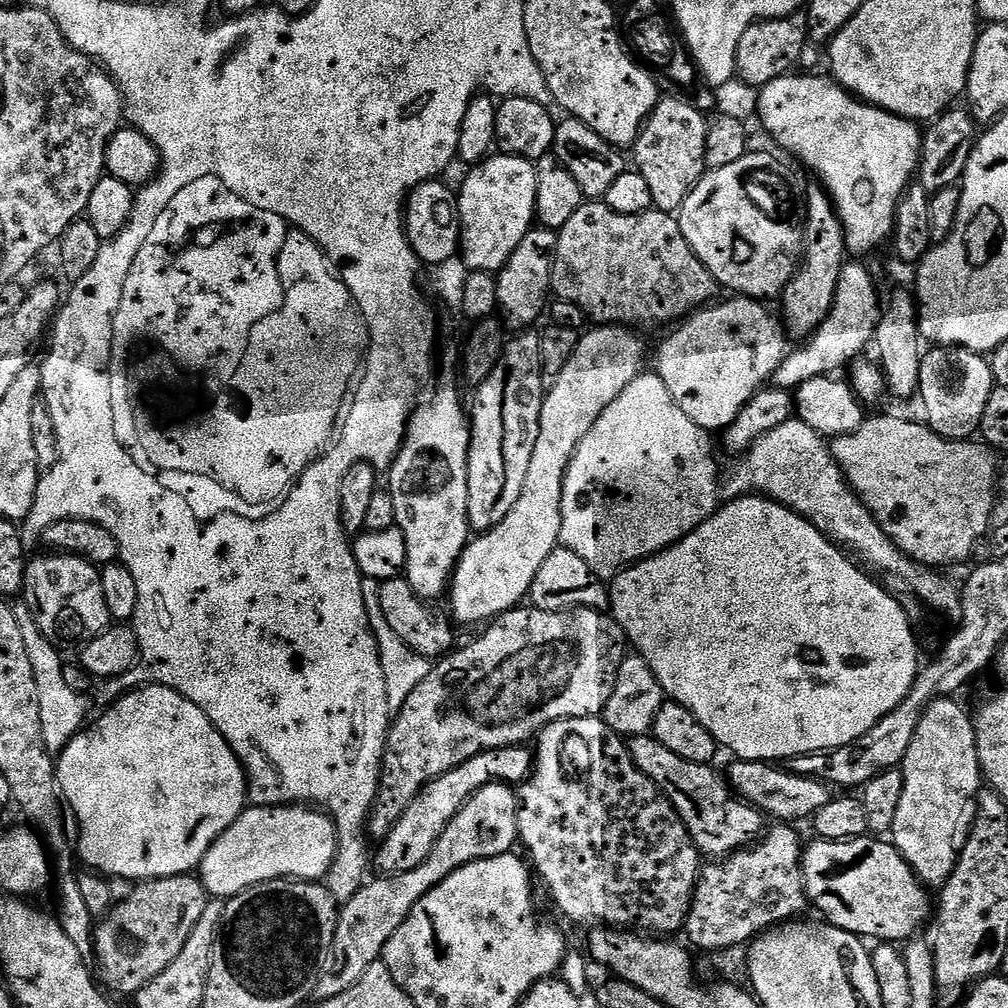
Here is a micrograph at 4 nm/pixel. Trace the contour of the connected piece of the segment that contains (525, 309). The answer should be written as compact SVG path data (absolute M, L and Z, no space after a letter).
M533 227L532 231L526 234L526 238L518 242L518 250L510 254L506 266L495 273L498 286L498 312L509 329L531 329L535 325L532 323L543 312L545 315L552 292L552 256L556 252L556 237L557 233L551 228Z

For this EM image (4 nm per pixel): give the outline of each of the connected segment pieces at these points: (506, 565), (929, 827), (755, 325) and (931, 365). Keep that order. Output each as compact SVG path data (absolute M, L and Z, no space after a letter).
M596 326L593 332L585 331L581 335L578 346L570 354L562 374L551 381L550 387L544 393L542 418L538 426L538 442L534 442L534 455L530 457L530 467L526 479L522 481L522 494L518 494L518 502L514 502L514 510L498 522L489 532L479 533L475 538L469 539L468 546L460 555L456 564L456 571L452 573L450 581L450 597L452 596L452 612L450 616L457 625L480 624L491 622L504 612L517 607L520 600L532 591L534 574L546 558L560 544L560 531L562 530L562 486L564 475L568 469L570 458L582 438L598 422L598 418L634 382L636 376L645 371L644 344L635 336L635 331L624 326Z
M956 698L936 700L925 710L918 722L918 730L914 730L914 742L910 742L910 750L906 750L902 765L902 798L898 801L898 814L894 814L890 840L910 865L912 873L925 886L943 886L950 878L968 831L972 828L972 819L976 817L974 801L982 791L976 725L970 712L958 701Z
M741 295L732 299L736 300L721 299L711 306L696 309L683 323L669 331L673 332L661 342L656 352L655 375L666 382L666 390L670 390L670 398L678 402L678 410L682 410L690 422L712 434L732 425L734 418L738 418L741 410L750 403L752 395L769 383L790 348L781 321L777 317L775 320L761 301Z
M932 346L920 357L918 401L924 407L923 419L928 427L943 440L971 441L977 435L993 387L992 365L979 352L955 346Z

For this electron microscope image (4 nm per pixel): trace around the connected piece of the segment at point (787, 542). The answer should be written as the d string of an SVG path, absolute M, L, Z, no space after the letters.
M745 494L729 499L717 508L711 518L686 534L686 538L646 560L627 565L613 579L617 580L611 581L610 612L622 626L627 643L631 647L633 644L636 647L633 649L647 662L650 670L654 670L665 697L671 703L686 706L686 710L690 710L690 714L710 730L717 745L721 749L729 748L733 757L783 762L791 756L831 752L833 748L861 740L877 722L886 718L886 714L894 711L910 692L910 686L922 667L920 652L916 649L917 633L900 603L889 594L883 583L871 580L867 576L869 573L855 559L847 558L852 559L804 516L763 494Z

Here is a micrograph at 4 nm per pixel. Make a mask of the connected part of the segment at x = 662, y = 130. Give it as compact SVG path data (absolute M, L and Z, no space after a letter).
M668 95L659 100L640 130L640 136L634 145L634 168L642 174L642 178L646 178L650 186L650 198L655 211L676 214L679 213L682 202L688 197L690 190L706 171L704 155L708 122L705 113L700 113L694 105L679 100L676 97L679 95Z

